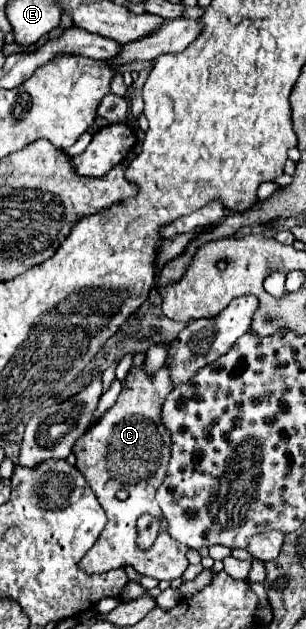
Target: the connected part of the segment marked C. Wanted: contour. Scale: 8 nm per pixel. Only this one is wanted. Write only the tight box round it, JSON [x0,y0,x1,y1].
[73,364,189,582]

